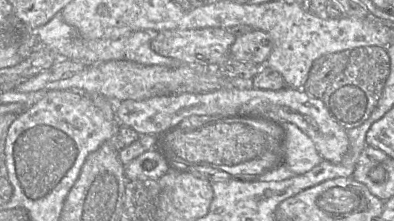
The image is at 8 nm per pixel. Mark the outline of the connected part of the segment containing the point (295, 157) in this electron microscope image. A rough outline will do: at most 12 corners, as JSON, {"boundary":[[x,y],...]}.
{"boundary":[[295,124],[284,130],[282,165],[304,174],[323,159]]}

